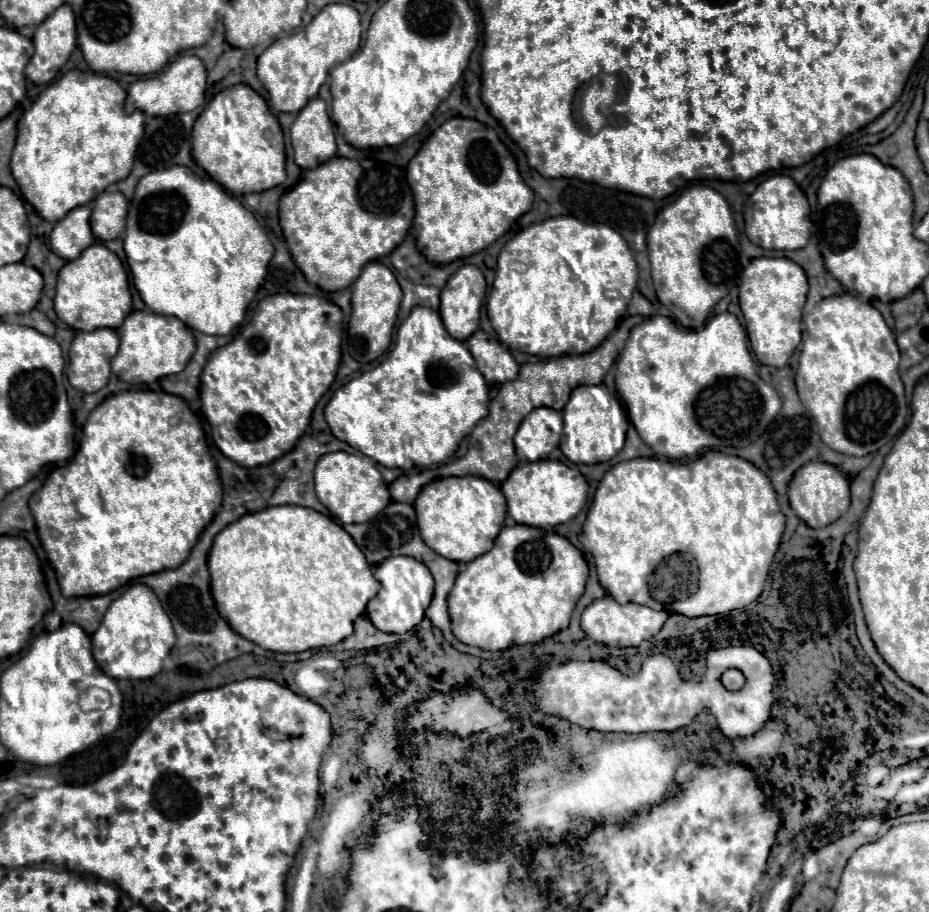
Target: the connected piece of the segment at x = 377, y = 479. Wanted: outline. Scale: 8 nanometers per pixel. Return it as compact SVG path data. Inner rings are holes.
M331 452L319 458L315 466L315 492L321 504L341 524L369 522L391 502L387 484L383 482L375 462L367 456L355 456L347 452Z

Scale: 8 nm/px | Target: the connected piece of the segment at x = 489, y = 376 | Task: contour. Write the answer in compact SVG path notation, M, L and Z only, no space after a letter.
M477 330L467 340L467 346L475 358L475 368L489 384L503 384L517 378L519 364L513 360L509 350L499 340L491 338L487 332Z

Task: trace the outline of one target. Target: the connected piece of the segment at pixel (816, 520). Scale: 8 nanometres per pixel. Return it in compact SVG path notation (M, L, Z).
M811 460L795 472L793 480L789 482L787 496L789 496L791 508L807 526L823 528L847 512L847 508L849 508L849 478L839 468L835 468L827 462Z

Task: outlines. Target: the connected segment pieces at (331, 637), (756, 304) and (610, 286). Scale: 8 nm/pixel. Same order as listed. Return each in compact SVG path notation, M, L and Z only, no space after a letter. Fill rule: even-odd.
M273 506L273 508L265 508L261 512L253 512L253 514L245 514L239 520L235 520L233 524L229 524L227 528L223 528L211 546L209 552L209 572L211 572L211 592L213 592L213 600L217 611L243 638L255 642L257 646L265 648L265 650L273 650L273 652L283 652L283 654L291 654L291 652L303 652L303 650L311 650L311 648L323 648L323 646L333 646L341 640L345 640L347 636L353 634L353 622L357 616L361 616L365 612L367 602L377 594L379 590L379 582L373 576L373 568L367 564L363 552L357 548L357 544L353 542L353 538L337 524L333 522L329 516L319 514L317 510L311 508L303 508L303 506Z
M755 258L743 270L739 282L739 306L743 312L751 348L761 364L783 368L801 342L801 310L807 298L807 276L789 258Z
M557 216L513 236L497 258L487 314L499 340L533 356L585 354L597 348L625 314L637 288L637 264L619 232L607 224Z

